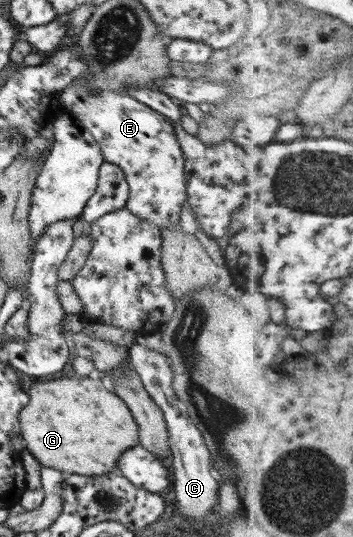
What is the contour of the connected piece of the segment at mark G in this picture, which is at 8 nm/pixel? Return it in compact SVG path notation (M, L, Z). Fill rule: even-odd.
M65 375L60 379L24 382L28 405L18 412L19 436L32 457L65 475L98 476L109 473L118 455L136 445L136 425L124 403L106 391L104 380Z

